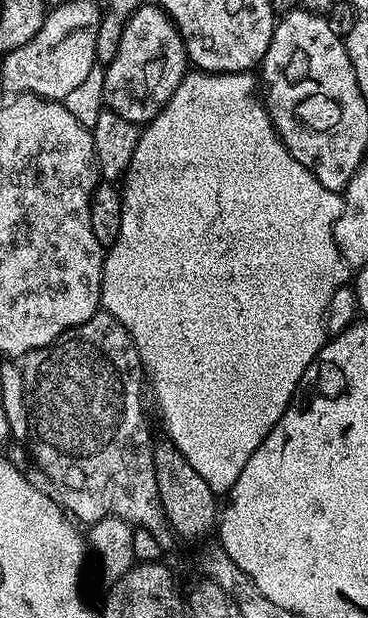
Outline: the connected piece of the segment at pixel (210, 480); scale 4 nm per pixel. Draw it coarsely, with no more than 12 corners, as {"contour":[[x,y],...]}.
{"contour":[[188,72],[101,306],[216,496],[328,341],[342,197]]}

